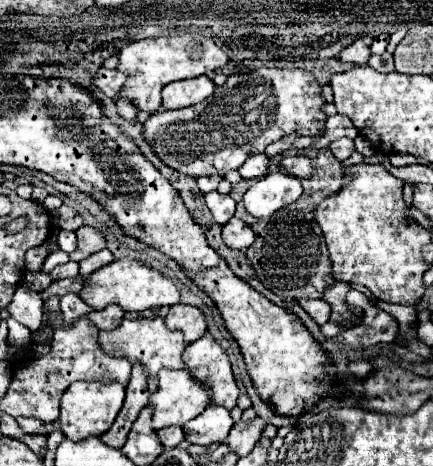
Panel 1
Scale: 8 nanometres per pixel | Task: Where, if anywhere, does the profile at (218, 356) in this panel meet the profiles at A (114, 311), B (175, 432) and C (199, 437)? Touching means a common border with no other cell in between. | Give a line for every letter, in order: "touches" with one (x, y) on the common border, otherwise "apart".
A: apart
B: apart
C: touches (221, 406)

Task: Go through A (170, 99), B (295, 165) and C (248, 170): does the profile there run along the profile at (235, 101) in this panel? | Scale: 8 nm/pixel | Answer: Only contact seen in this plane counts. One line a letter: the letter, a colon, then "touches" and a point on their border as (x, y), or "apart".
A: touches (190, 105)
B: apart
C: touches (247, 158)

